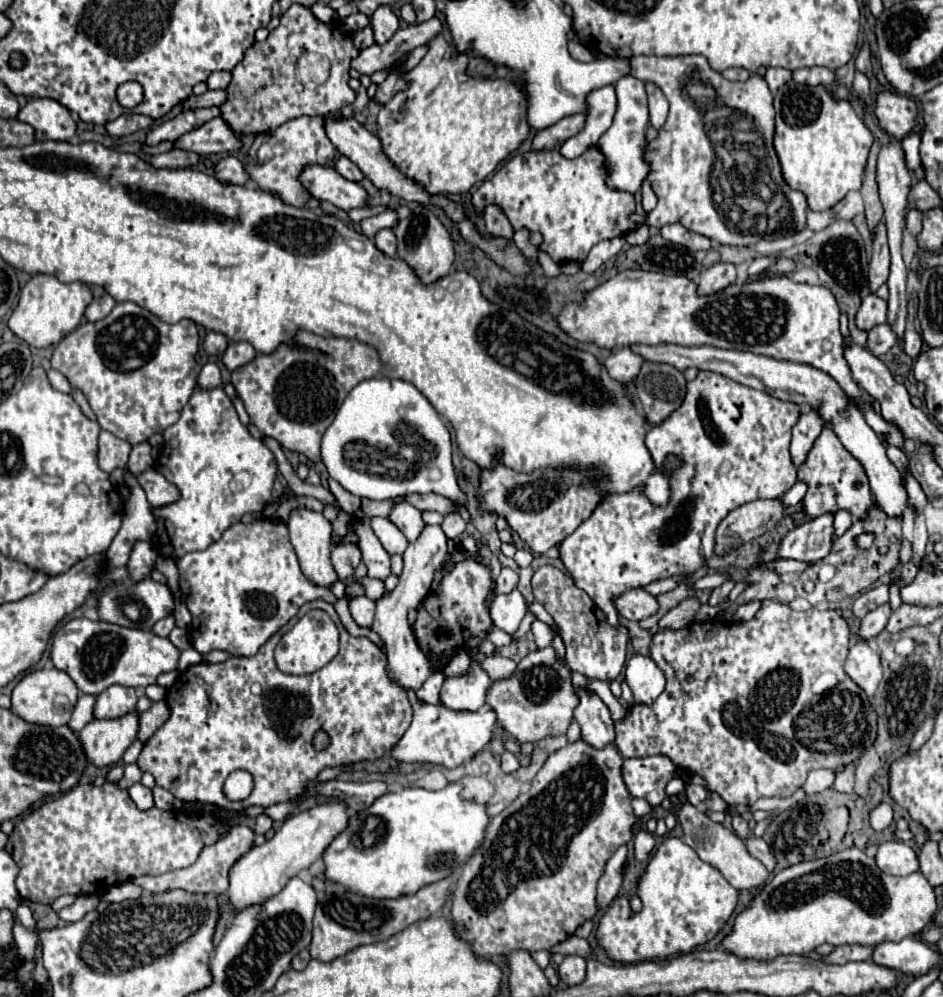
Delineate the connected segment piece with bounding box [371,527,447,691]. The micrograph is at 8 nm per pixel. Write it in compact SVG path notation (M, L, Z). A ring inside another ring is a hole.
M425 527L421 537L415 543L411 543L403 553L403 573L399 577L397 587L389 593L389 597L383 597L377 601L375 621L373 621L371 629L375 633L379 633L379 637L385 641L385 647L387 647L385 653L389 659L389 675L393 677L393 681L397 681L405 689L413 687L417 691L423 685L423 681L435 673L429 659L425 657L425 653L419 649L419 645L415 641L415 635L407 623L407 613L409 613L409 609L417 609L423 603L423 599L427 597L427 593L431 589L431 581L435 577L435 571L445 561L445 553L447 553L447 537L445 537L443 529L441 527Z

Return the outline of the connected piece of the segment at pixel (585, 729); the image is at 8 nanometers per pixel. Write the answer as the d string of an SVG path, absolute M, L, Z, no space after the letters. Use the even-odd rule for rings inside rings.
M575 689L579 695L579 705L575 709L575 719L581 725L581 739L603 749L615 741L615 723L611 719L609 707L595 695L583 689Z

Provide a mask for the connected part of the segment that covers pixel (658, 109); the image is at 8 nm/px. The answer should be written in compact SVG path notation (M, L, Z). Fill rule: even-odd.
M647 83L647 95L649 95L649 123L655 129L661 129L669 113L669 101L665 101L665 95L653 83Z

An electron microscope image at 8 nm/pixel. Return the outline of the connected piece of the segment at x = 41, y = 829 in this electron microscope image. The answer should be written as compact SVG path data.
M105 783L101 787L77 785L71 791L47 799L39 809L27 813L15 823L15 831L9 835L7 851L19 865L17 891L23 901L51 905L59 895L91 895L105 893L117 883L131 881L141 875L161 875L171 869L189 867L197 861L203 847L213 845L227 833L227 821L215 815L201 815L189 811L163 811L151 807L147 811L137 809L127 789Z

